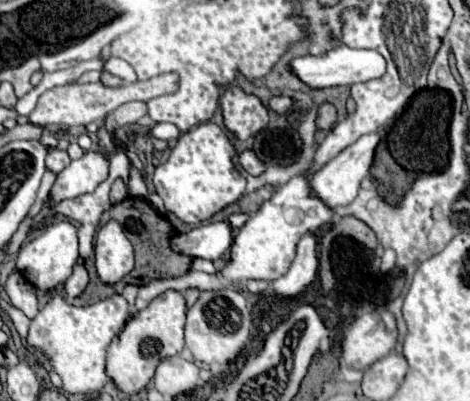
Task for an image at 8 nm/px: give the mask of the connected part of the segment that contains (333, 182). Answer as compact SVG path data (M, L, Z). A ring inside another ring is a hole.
M378 133L364 135L362 139L358 139L350 147L346 147L340 155L336 155L330 163L326 163L326 167L322 167L322 171L318 171L310 181L310 187L312 187L314 195L318 195L318 199L322 199L332 209L338 207L338 205L352 203L356 199L356 195L358 195L362 179L370 175L370 167L374 163L374 153L376 153L378 143L380 143Z

